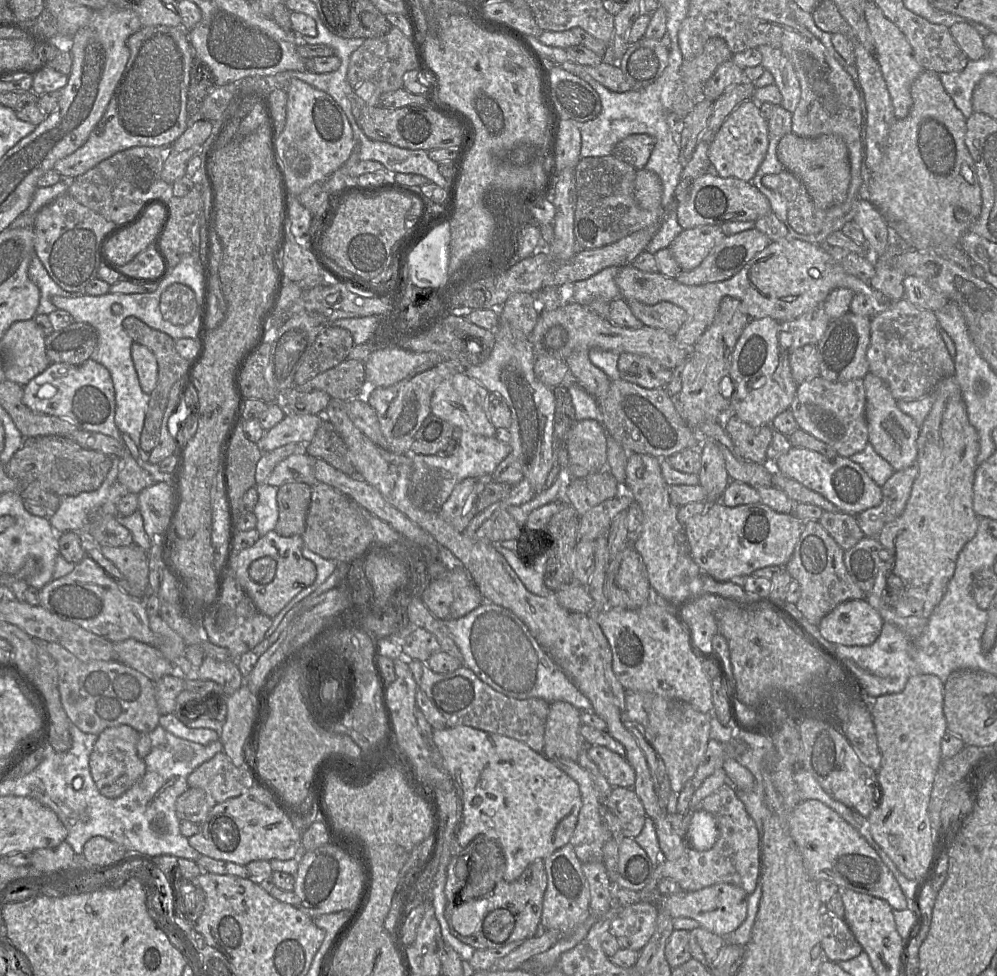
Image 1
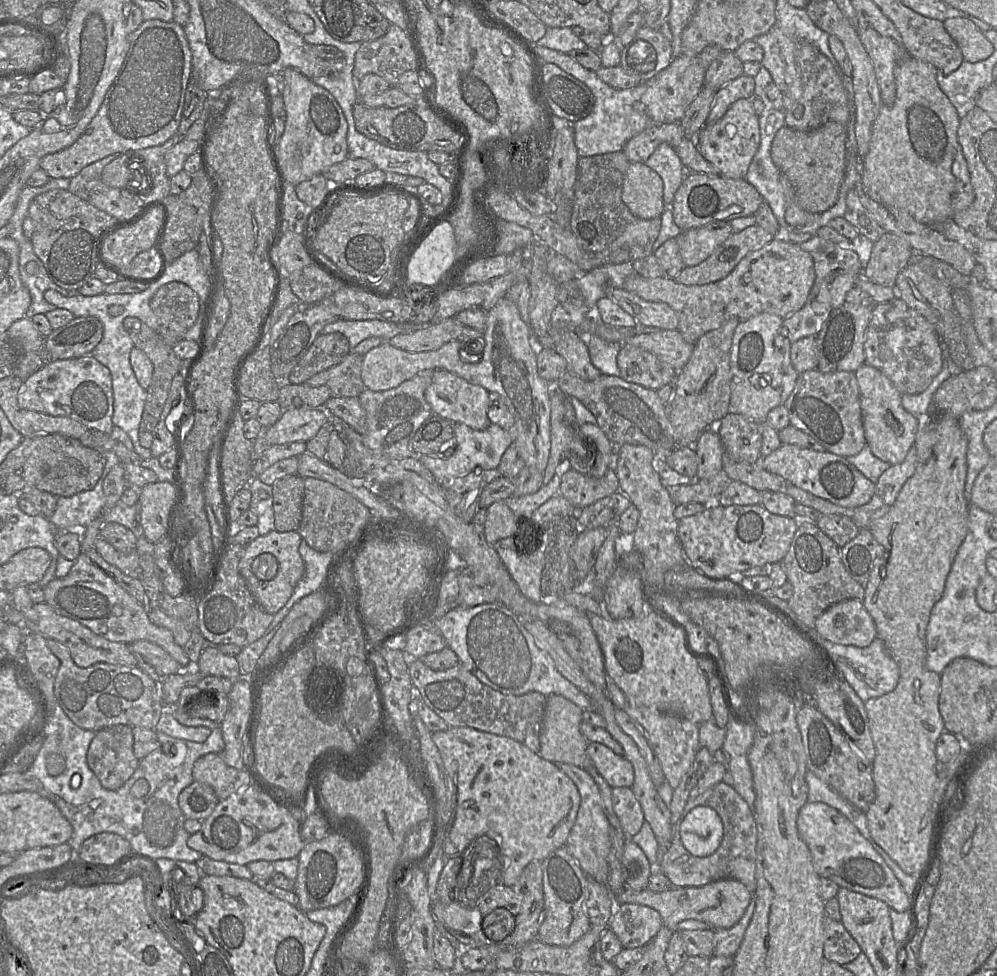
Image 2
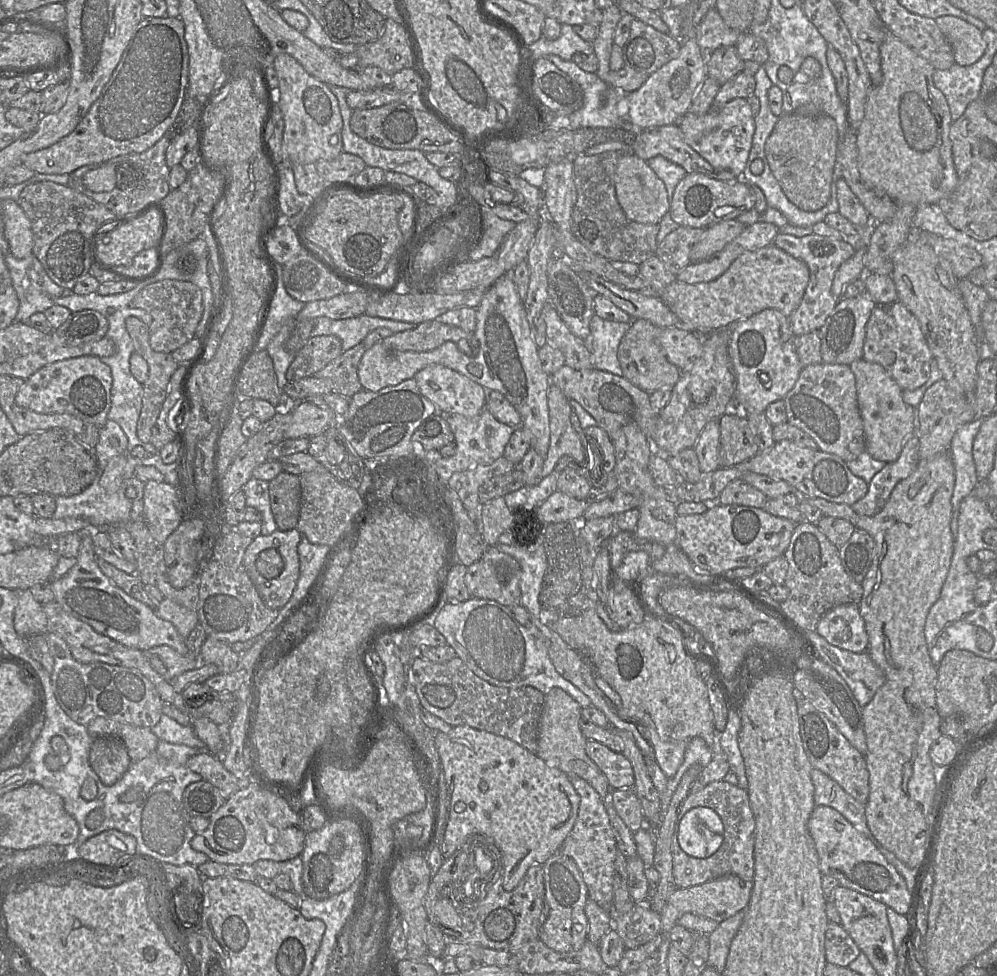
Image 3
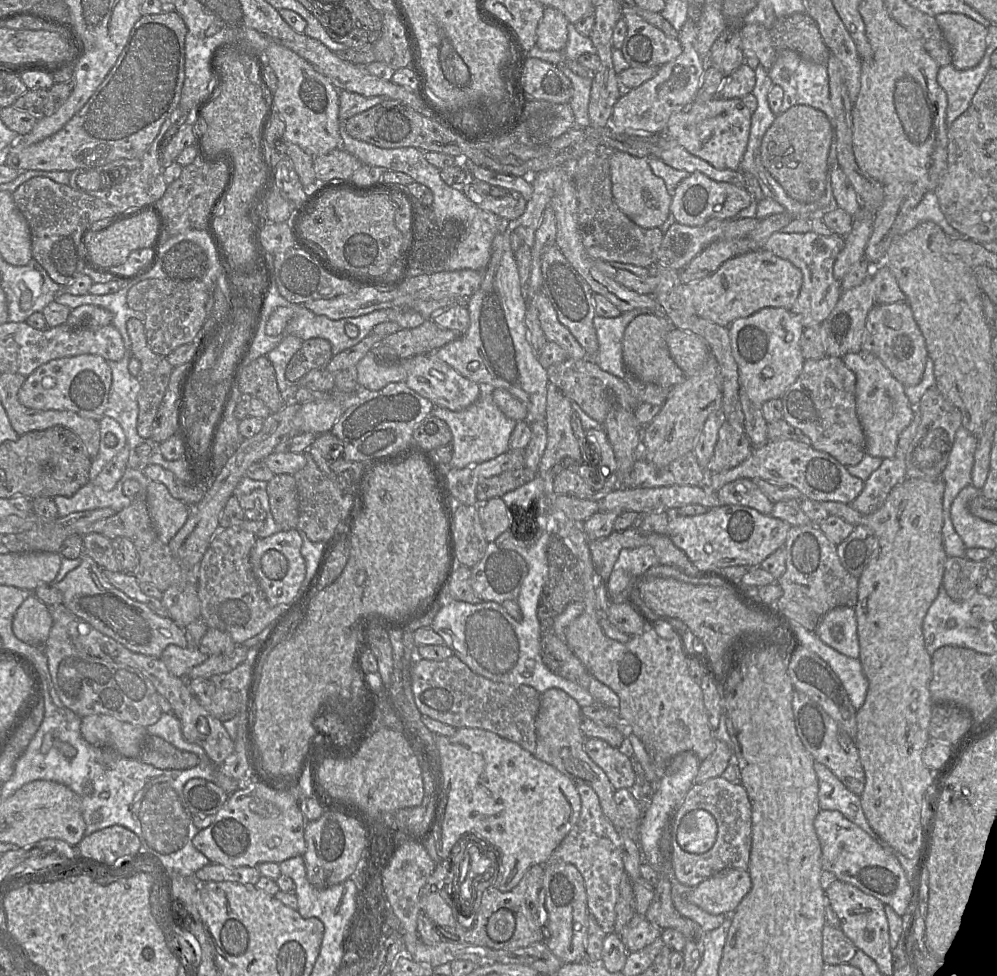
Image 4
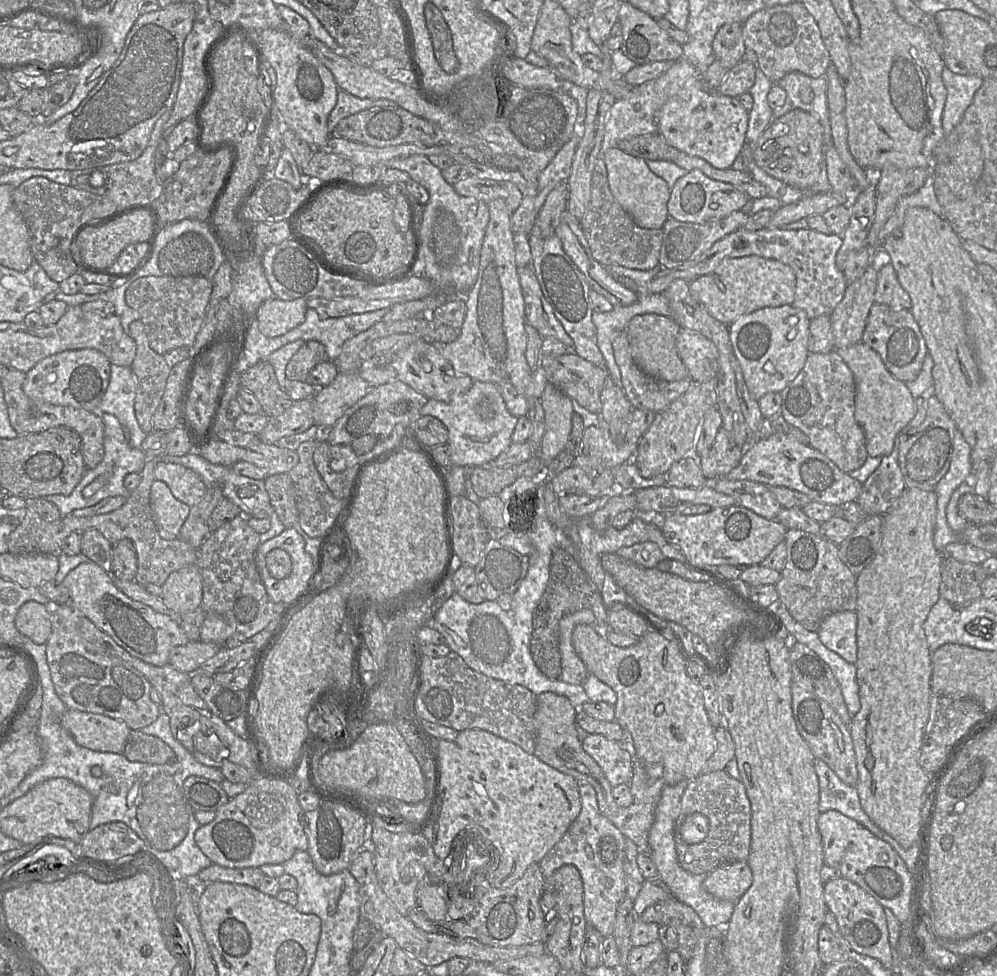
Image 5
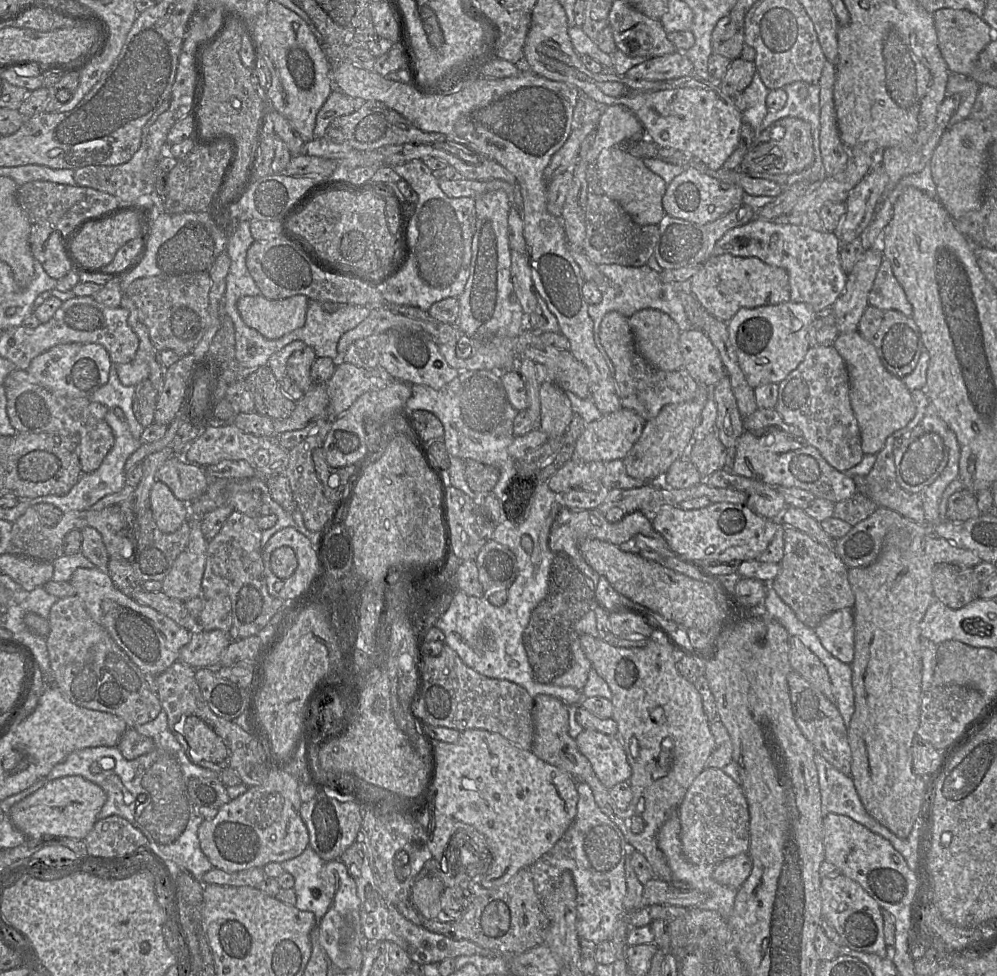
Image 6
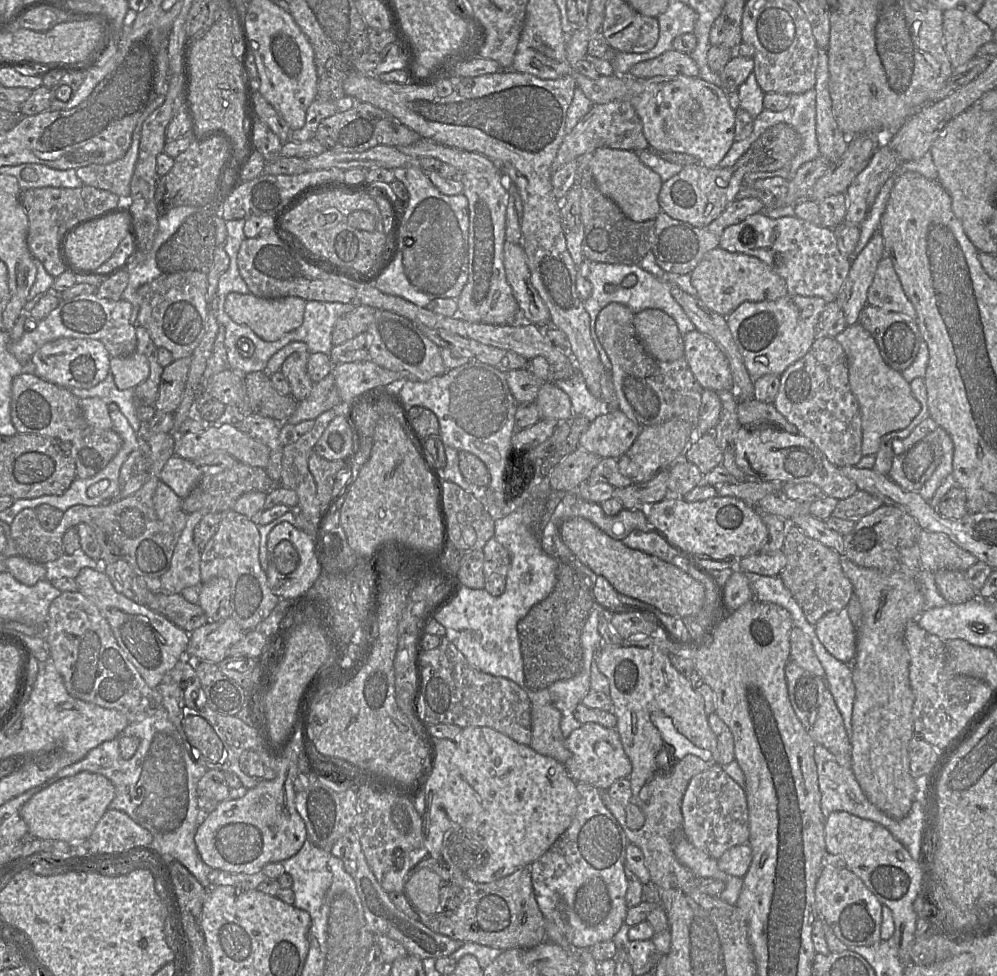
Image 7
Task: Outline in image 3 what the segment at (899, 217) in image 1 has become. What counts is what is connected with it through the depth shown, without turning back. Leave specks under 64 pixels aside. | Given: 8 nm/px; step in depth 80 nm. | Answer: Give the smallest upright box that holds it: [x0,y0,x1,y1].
[855,34,958,207]

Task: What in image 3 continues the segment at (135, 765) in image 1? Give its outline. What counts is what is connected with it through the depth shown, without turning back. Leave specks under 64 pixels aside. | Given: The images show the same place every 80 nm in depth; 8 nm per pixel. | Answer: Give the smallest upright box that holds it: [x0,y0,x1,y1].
[89,736,132,784]

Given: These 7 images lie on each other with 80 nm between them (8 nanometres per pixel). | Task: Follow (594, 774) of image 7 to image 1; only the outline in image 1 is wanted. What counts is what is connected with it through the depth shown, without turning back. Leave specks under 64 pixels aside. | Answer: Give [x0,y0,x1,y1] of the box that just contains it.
[587,745,635,787]

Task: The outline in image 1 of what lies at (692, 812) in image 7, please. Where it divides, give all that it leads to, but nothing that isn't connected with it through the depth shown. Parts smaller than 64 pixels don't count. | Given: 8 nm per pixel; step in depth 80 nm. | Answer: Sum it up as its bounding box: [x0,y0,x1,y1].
[640,784,760,904]

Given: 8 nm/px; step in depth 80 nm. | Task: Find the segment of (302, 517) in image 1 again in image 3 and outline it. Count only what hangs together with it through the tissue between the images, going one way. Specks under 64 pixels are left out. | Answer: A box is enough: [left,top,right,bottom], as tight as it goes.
[269,471,301,531]

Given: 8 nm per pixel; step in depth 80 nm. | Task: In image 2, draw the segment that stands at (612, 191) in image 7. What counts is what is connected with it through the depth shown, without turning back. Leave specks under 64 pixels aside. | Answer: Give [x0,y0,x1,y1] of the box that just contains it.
[621,163,666,220]

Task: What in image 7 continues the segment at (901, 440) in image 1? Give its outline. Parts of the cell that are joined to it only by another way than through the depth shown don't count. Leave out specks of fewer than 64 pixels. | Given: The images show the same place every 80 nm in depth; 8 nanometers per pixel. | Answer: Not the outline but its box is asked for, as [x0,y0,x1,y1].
[835,322,920,456]

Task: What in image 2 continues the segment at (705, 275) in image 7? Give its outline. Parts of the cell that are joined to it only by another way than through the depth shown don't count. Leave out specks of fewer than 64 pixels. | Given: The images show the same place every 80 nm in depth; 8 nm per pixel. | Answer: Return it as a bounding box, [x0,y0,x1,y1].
[624,236,814,343]

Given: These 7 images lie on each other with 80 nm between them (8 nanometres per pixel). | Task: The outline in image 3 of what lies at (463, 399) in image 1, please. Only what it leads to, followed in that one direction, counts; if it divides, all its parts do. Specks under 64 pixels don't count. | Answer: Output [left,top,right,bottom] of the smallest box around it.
[414,365,486,417]

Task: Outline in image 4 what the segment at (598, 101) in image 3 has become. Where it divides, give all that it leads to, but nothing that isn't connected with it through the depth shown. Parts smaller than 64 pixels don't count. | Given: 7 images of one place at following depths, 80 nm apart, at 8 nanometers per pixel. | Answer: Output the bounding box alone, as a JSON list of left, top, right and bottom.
[555,63,593,126]

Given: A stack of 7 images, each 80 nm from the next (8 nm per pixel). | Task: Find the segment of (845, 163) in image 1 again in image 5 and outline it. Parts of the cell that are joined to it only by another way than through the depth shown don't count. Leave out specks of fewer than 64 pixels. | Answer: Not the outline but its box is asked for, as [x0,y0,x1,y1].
[754,109,824,189]

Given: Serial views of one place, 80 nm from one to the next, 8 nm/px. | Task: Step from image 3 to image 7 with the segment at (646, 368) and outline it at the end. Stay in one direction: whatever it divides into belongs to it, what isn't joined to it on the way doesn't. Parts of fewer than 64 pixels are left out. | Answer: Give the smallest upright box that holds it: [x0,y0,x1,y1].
[634,310,684,362]

